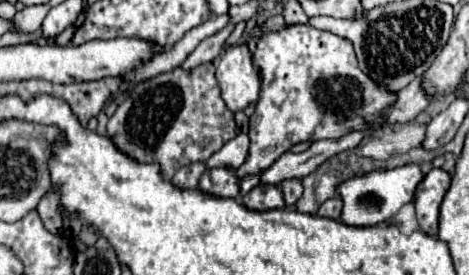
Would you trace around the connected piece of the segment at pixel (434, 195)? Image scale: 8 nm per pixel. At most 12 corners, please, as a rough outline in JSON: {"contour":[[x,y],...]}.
{"contour":[[430,169],[416,191],[416,217],[438,233],[440,203],[450,187],[444,169]]}

